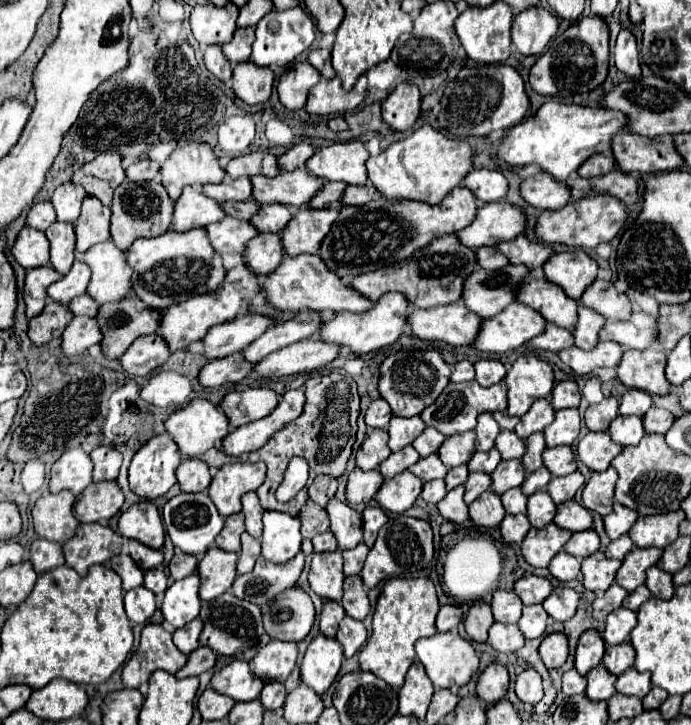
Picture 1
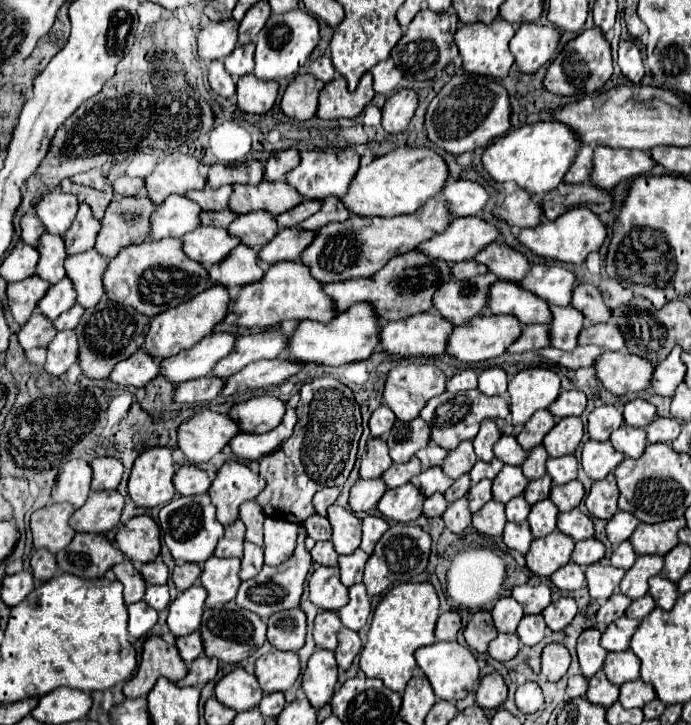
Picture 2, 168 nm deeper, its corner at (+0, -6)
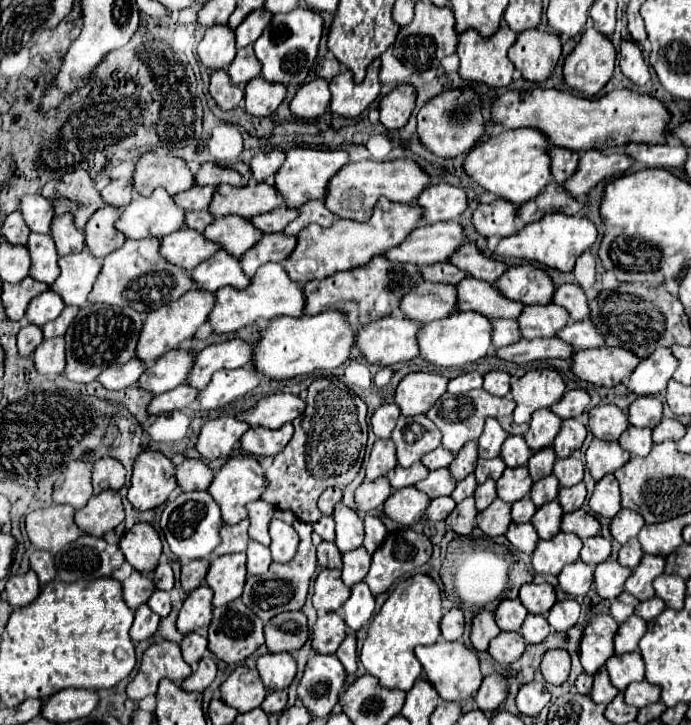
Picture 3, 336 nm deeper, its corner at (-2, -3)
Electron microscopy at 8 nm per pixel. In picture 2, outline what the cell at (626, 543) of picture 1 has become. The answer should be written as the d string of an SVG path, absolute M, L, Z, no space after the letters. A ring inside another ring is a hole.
M626 540L626 542L622 542L620 546L616 546L614 552L612 552L610 562L612 562L612 566L616 566L616 568L628 570L628 568L636 562L636 552L632 550L632 544Z

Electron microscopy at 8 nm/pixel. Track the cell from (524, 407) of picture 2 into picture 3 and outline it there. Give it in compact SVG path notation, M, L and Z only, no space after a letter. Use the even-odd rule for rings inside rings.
M534 369L512 383L512 397L516 401L514 423L528 423L536 409L552 407L564 395L564 381L554 369Z

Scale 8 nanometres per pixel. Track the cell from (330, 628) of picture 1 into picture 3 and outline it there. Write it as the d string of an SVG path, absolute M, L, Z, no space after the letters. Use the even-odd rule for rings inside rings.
M324 613L314 623L312 647L316 653L334 655L346 637L346 623L340 613Z

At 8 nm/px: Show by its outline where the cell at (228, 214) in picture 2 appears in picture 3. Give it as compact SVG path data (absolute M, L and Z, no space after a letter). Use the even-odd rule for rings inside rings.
M202 209L202 211L190 211L184 217L184 225L190 227L190 229L194 229L194 231L198 231L198 233L202 233L206 229L206 225L210 225L210 221L214 221L214 217L206 209Z

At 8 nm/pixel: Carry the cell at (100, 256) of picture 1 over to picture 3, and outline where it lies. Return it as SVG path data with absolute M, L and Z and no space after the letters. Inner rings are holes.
M86 249L58 259L60 277L50 285L50 291L58 293L66 305L82 307L88 303L88 293L100 273L100 261L90 257Z

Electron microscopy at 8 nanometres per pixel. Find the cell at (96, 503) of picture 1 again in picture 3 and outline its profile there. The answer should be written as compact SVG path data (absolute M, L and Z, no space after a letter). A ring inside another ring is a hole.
M104 491L90 497L90 501L76 511L74 521L82 533L96 537L116 529L124 521L124 507L118 491Z

